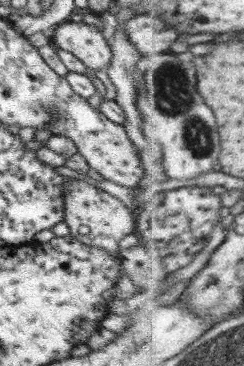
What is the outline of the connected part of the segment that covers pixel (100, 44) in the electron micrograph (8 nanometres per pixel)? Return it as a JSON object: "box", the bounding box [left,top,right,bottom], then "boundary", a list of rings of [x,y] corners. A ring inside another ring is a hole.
{"box":[50,19,111,69],"boundary":[[[68,19],[50,35],[52,43],[77,56],[88,68],[106,69],[111,63],[111,46],[94,26]]]}

